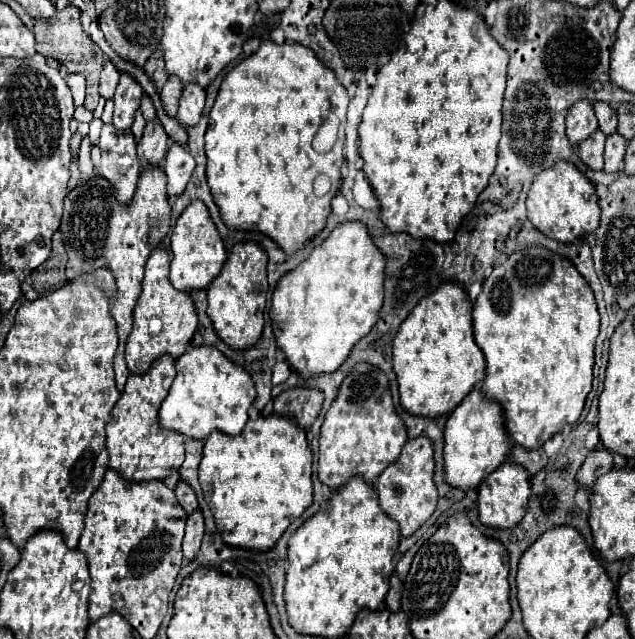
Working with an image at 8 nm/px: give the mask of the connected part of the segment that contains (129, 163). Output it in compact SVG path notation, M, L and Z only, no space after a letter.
M111 123L103 125L99 149L101 149L99 173L103 175L103 179L111 183L113 195L119 201L119 205L131 203L137 179L141 175L133 135L121 133Z

